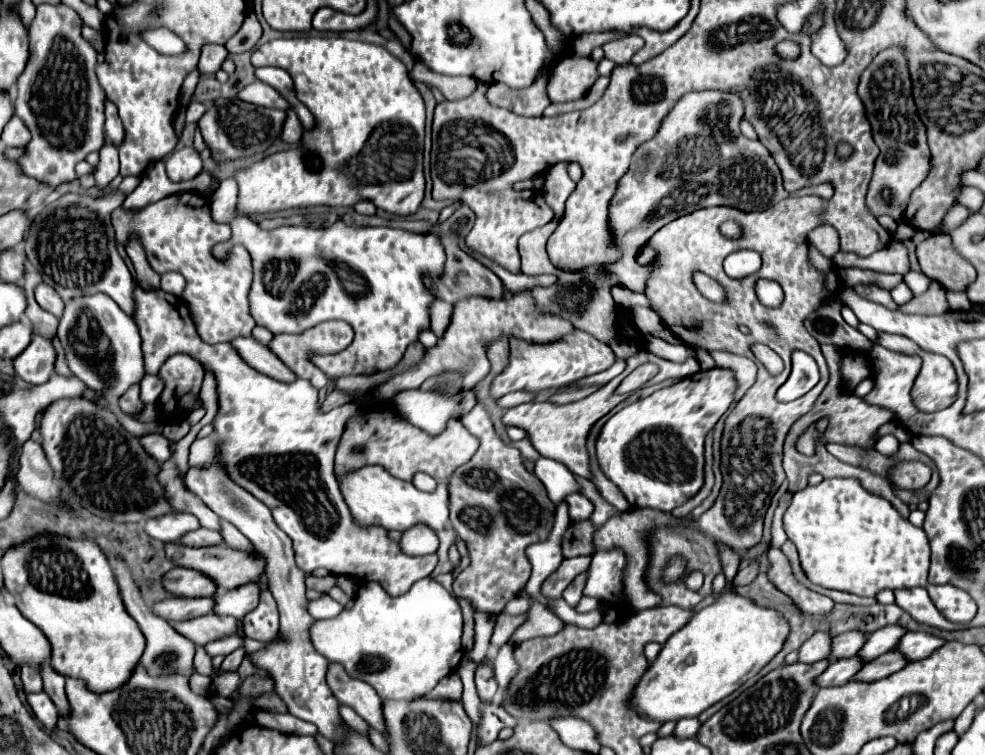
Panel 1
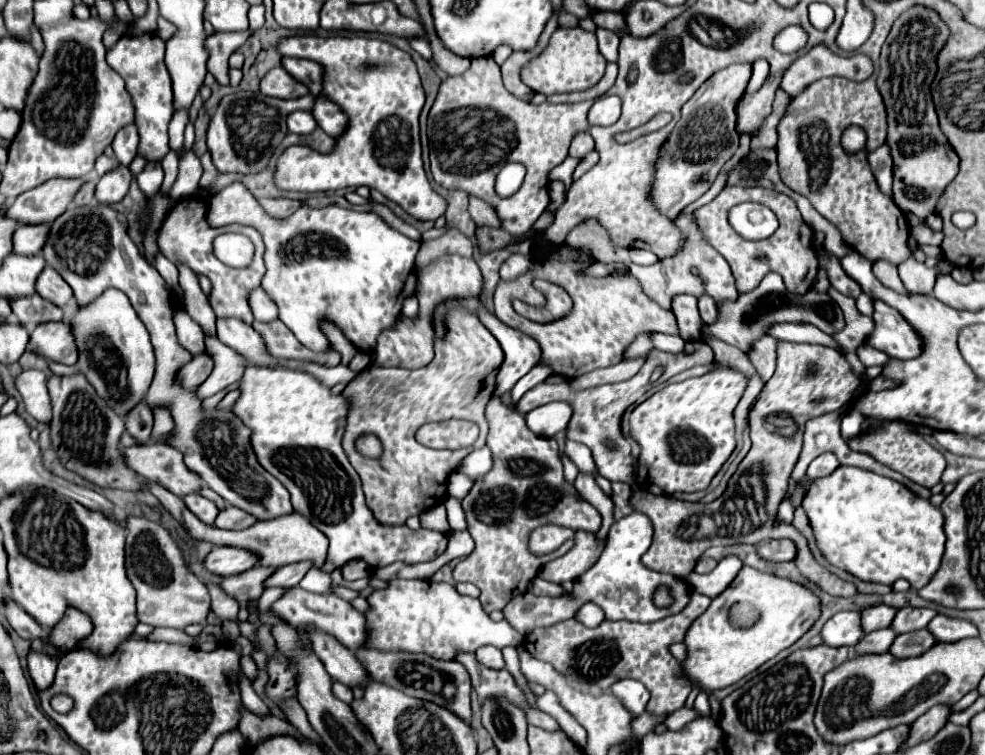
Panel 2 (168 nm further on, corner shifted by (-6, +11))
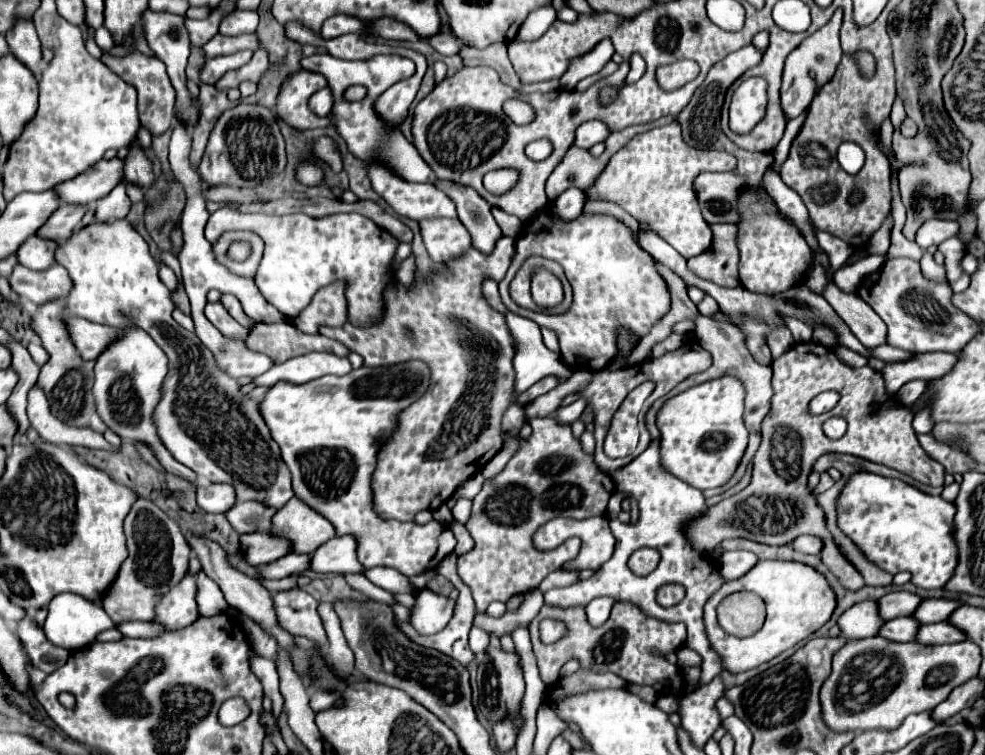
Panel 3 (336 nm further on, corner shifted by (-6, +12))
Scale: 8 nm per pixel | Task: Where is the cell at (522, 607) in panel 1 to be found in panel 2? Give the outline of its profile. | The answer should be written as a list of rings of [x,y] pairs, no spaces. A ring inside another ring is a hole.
[[[536,577],[536,579],[530,583],[528,591],[534,593],[534,595],[564,595],[564,593],[566,593],[562,585],[544,581],[544,579],[540,579],[540,577]]]

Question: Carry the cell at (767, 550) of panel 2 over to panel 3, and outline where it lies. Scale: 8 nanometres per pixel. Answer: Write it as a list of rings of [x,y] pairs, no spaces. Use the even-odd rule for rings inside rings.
[[[800,536],[794,542],[790,542],[788,546],[802,554],[818,554],[822,550],[822,542],[816,540],[816,536]]]

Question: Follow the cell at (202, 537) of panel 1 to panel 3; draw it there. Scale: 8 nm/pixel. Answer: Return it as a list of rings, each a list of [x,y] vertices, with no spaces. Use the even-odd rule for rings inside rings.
[[[236,502],[224,516],[230,522],[230,526],[238,534],[250,534],[250,532],[268,532],[270,530],[270,518],[276,510],[266,508],[258,502]]]

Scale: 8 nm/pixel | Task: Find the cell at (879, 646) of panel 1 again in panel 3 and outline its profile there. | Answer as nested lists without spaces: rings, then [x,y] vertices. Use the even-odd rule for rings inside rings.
[[[934,598],[934,600],[924,600],[916,610],[914,610],[914,618],[920,624],[934,624],[934,622],[944,622],[954,608],[958,608],[960,604],[956,600],[944,600],[944,598]]]

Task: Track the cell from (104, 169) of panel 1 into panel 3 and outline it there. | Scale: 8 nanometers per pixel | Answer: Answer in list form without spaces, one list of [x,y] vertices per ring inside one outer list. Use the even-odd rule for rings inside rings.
[[[118,184],[116,188],[112,188],[112,192],[108,196],[104,196],[102,200],[98,200],[96,206],[96,218],[98,220],[116,220],[116,218],[124,218],[130,210],[132,202],[126,196],[124,184]]]

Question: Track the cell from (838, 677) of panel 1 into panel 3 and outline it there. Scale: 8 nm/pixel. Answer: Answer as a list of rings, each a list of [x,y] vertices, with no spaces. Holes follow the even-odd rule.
[[[906,616],[906,618],[894,618],[884,622],[878,636],[892,642],[912,642],[916,630],[918,630],[918,622],[912,616]]]

